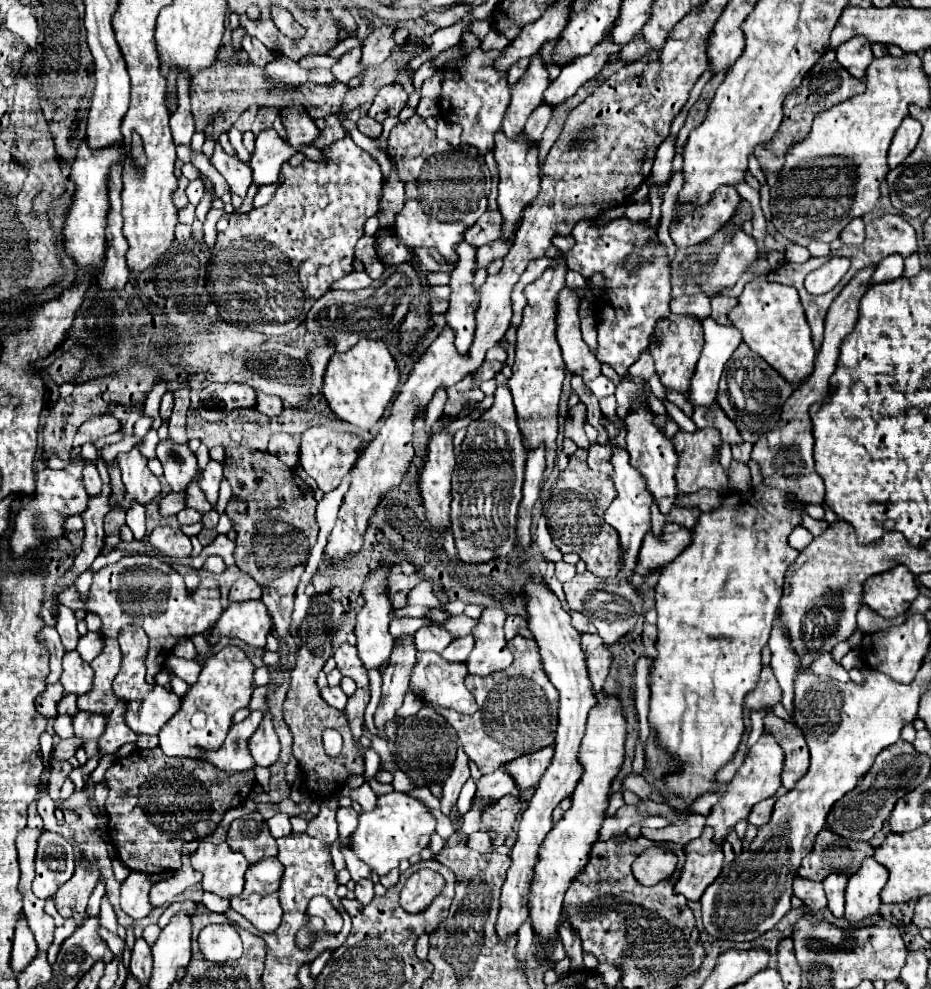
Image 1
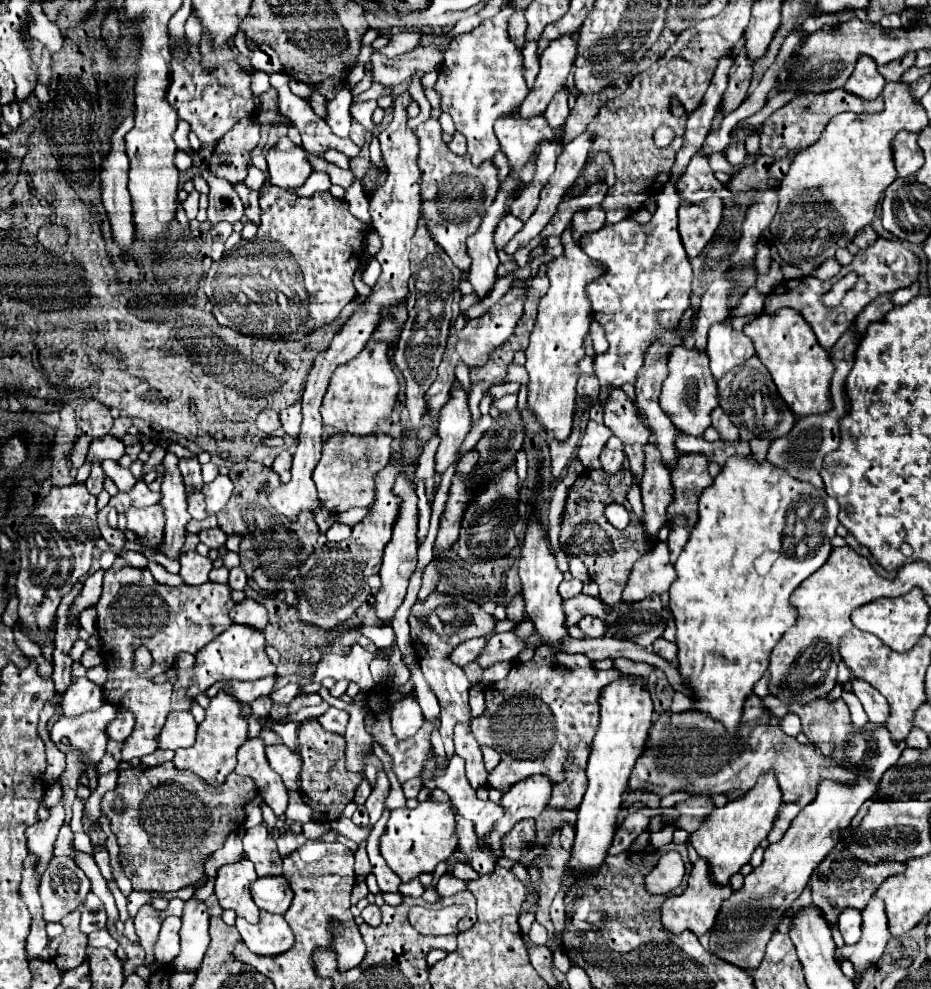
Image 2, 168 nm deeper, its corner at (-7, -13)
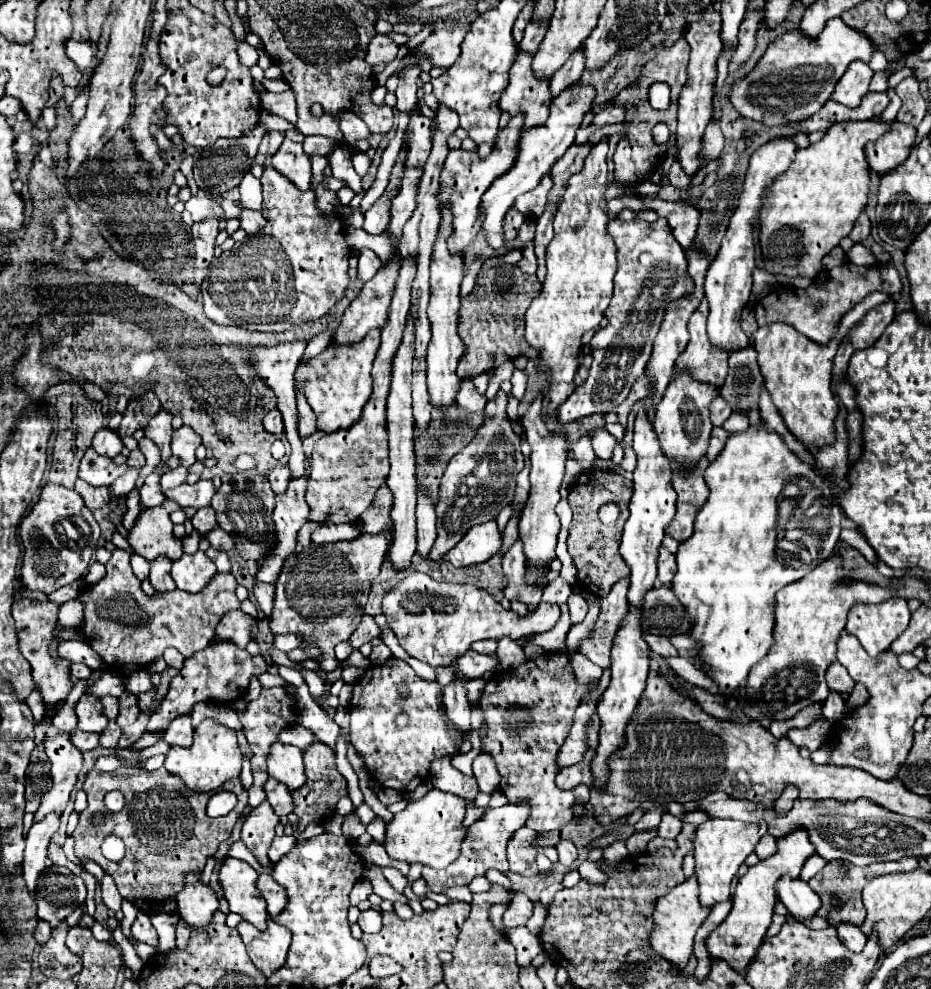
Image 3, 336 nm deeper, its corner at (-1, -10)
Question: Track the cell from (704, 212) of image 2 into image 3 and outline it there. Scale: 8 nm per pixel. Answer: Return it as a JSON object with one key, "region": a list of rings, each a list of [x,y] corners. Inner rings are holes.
{"region":[[[644,196],[646,208],[656,210],[658,216],[664,216],[676,236],[676,240],[682,244],[684,250],[690,248],[690,242],[694,242],[698,220],[700,220],[700,208],[686,204],[686,202],[664,202],[656,196]]]}

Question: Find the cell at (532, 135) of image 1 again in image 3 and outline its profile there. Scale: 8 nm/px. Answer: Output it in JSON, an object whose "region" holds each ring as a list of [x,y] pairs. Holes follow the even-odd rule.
{"region":[[[582,48],[576,50],[576,54],[572,54],[572,58],[552,76],[550,80],[550,94],[552,98],[558,98],[564,90],[572,88],[574,84],[578,84],[580,76],[584,72],[584,54]]]}

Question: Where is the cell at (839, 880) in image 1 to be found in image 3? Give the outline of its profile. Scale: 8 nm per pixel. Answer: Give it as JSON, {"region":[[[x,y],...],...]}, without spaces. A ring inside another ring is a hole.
{"region":[[[842,922],[838,928],[838,938],[842,940],[842,944],[852,950],[852,952],[860,952],[866,944],[866,936],[862,934],[862,930],[856,924],[850,922]]]}

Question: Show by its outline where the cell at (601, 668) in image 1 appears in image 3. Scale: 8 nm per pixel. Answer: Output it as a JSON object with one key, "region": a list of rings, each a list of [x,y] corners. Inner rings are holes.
{"region":[[[544,652],[534,660],[526,660],[518,668],[496,672],[488,680],[480,698],[482,710],[510,710],[516,706],[524,708],[512,710],[500,720],[496,718],[496,724],[492,724],[486,738],[482,740],[482,750],[494,756],[500,772],[500,790],[506,794],[506,798],[510,802],[518,802],[522,798],[530,802],[532,814],[526,826],[540,834],[552,832],[570,822],[576,802],[590,802],[588,786],[560,790],[554,778],[558,774],[558,754],[572,728],[574,712],[582,698],[594,688],[598,688],[598,682],[580,684],[574,678],[574,670],[566,654]]]}

